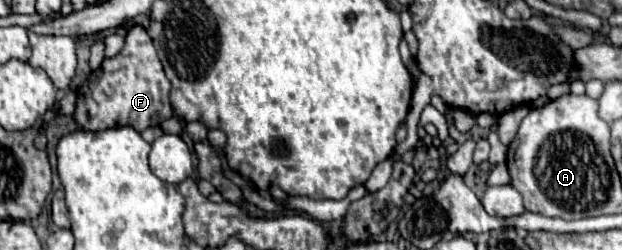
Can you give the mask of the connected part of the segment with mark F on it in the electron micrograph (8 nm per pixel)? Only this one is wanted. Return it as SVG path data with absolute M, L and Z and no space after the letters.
M132 25L126 33L124 49L102 61L100 69L92 71L88 79L80 83L76 89L76 111L74 119L84 131L106 131L112 127L134 127L142 133L146 127L160 125L164 119L170 119L170 81L164 75L162 63L156 55L152 39L142 25Z

